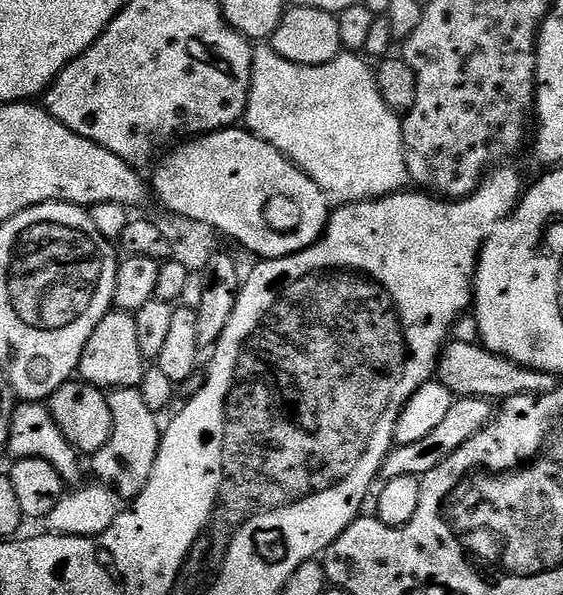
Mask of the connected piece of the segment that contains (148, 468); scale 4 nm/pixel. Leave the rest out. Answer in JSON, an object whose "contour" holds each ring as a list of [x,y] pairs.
{"contour":[[[114,388],[107,393],[108,408],[112,408],[112,436],[100,452],[89,459],[88,466],[94,469],[99,483],[109,490],[117,492],[123,500],[139,498],[152,476],[152,468],[156,464],[158,449],[162,443],[163,427],[158,426],[159,415],[148,404],[144,404],[144,396],[136,388]]]}

